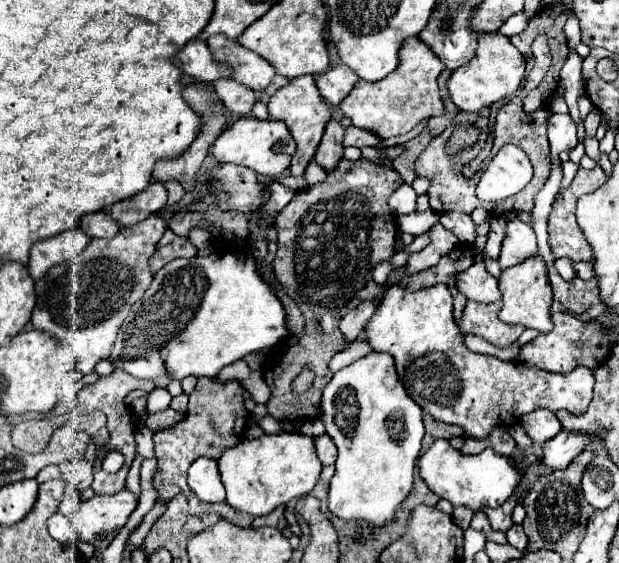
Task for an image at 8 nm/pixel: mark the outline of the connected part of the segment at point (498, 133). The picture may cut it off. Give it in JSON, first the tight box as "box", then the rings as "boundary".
{"box":[488,78,550,216],"boundary":[[[526,78],[526,80],[524,80],[524,86],[522,86],[522,90],[520,90],[520,94],[514,96],[514,98],[510,98],[510,100],[498,110],[498,114],[496,114],[496,122],[494,122],[493,131],[493,148],[489,157],[494,157],[504,144],[518,144],[518,146],[522,146],[522,150],[526,150],[526,154],[528,154],[530,160],[532,160],[534,178],[532,178],[530,186],[526,186],[526,190],[518,192],[514,198],[506,198],[506,200],[502,200],[502,202],[488,204],[488,210],[490,210],[490,214],[494,214],[494,216],[502,216],[502,214],[508,214],[508,212],[512,212],[512,210],[518,210],[518,212],[524,212],[524,210],[528,212],[528,210],[532,210],[532,208],[534,208],[534,198],[536,198],[536,194],[542,190],[544,182],[546,182],[548,176],[550,176],[550,152],[548,152],[546,120],[544,120],[546,116],[542,116],[542,112],[526,114],[526,112],[522,110],[522,100],[524,100],[524,96],[526,96],[532,88],[536,88],[540,82],[542,82],[542,78]]]}

